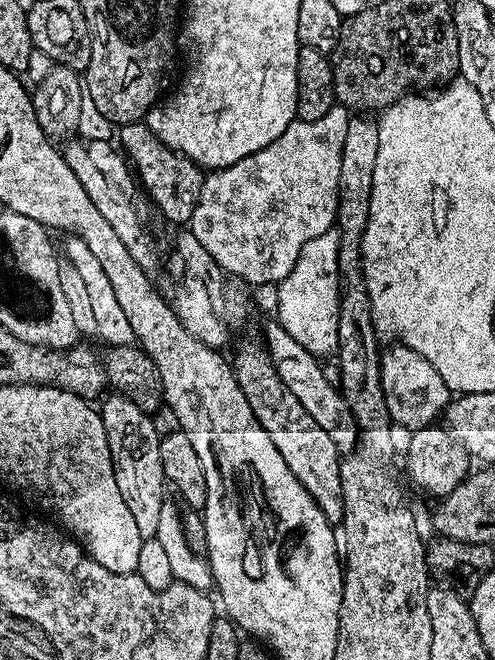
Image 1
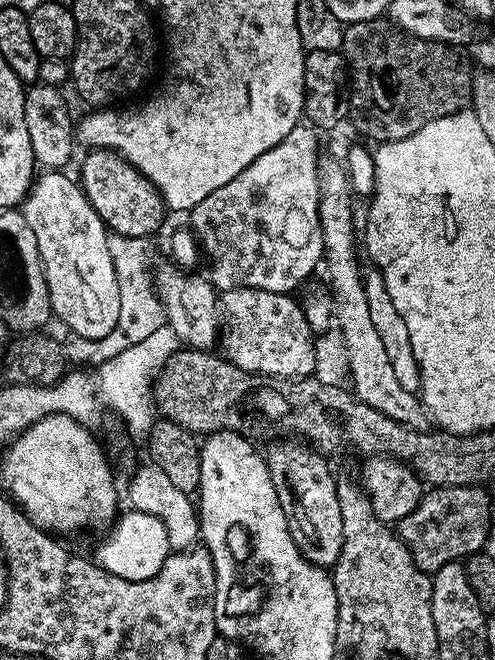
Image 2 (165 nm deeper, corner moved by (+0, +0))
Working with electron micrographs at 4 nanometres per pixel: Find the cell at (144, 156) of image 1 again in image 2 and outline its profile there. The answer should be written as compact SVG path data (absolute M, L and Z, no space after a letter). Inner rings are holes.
M93 148L89 151L82 163L79 185L84 189L84 197L103 220L104 227L119 235L151 237L152 232L158 231L164 220L166 205L160 191L129 160L124 160L110 148Z

